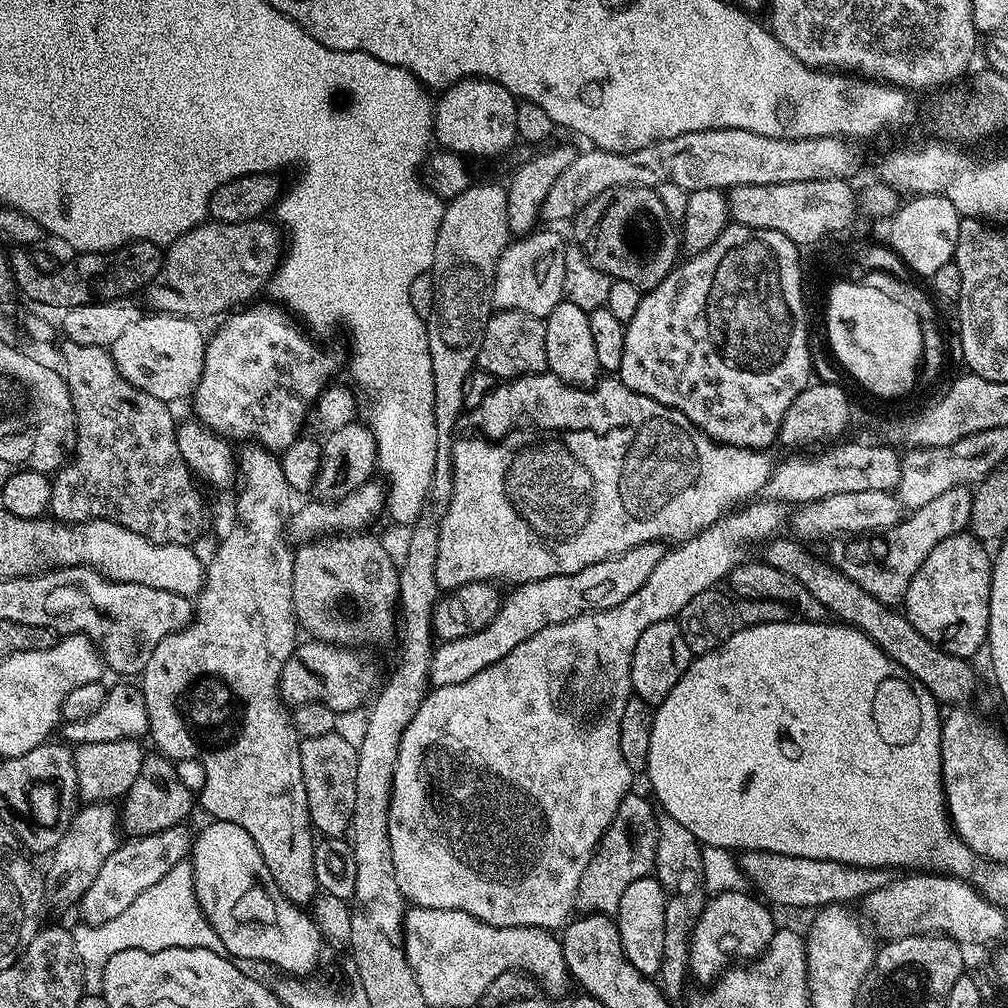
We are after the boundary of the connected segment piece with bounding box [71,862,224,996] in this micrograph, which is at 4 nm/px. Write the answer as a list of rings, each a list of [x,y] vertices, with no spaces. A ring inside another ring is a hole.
[[[188,862],[175,864],[162,878],[162,882],[156,882],[118,918],[110,918],[110,922],[102,922],[95,926],[79,926],[71,929],[72,937],[76,943],[76,953],[80,964],[84,968],[84,991],[89,996],[99,996],[102,993],[102,974],[106,962],[114,954],[122,950],[146,950],[157,952],[158,950],[170,950],[171,948],[205,948],[223,953],[224,947],[214,934],[210,922],[204,917],[204,911],[200,909],[200,903],[196,901],[196,887],[192,877],[192,865]]]

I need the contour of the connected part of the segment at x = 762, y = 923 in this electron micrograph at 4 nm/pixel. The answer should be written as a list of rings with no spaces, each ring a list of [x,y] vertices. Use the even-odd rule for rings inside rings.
[[[743,892],[719,893],[705,903],[691,934],[688,962],[694,980],[713,983],[724,966],[736,956],[757,959],[767,951],[776,931],[772,910],[761,899],[756,900]]]

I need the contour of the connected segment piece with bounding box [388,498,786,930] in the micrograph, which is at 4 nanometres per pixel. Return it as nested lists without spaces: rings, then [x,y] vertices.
[[[767,498],[757,499],[739,510],[729,511],[709,528],[703,528],[697,536],[691,536],[679,546],[673,547],[676,548],[673,552],[665,551],[658,566],[654,566],[654,571],[650,573],[650,578],[646,578],[646,582],[642,582],[642,586],[638,586],[638,590],[630,594],[626,602],[607,608],[604,612],[587,612],[562,624],[546,626],[538,634],[526,638],[526,642],[510,650],[506,658],[474,674],[474,678],[458,682],[458,686],[442,686],[428,692],[418,714],[414,714],[414,718],[402,734],[400,757],[392,775],[392,794],[388,798],[390,854],[398,886],[409,905],[465,912],[475,920],[481,920],[483,924],[495,928],[560,930],[567,925],[576,908],[578,882],[582,878],[582,870],[586,870],[592,852],[598,846],[604,831],[610,826],[622,798],[629,795],[631,788],[628,787],[634,780],[630,766],[626,766],[626,761],[622,758],[622,746],[618,746],[618,722],[622,718],[622,710],[626,710],[626,702],[633,695],[632,659],[634,646],[638,646],[638,638],[642,638],[642,630],[646,630],[646,626],[654,626],[654,622],[679,617],[680,611],[686,606],[686,602],[690,602],[690,598],[694,598],[694,594],[702,594],[708,588],[716,588],[719,580],[720,583],[727,581],[728,576],[745,559],[744,540],[748,544],[760,546],[779,537],[782,532],[780,527],[784,524],[784,512],[785,505]]]

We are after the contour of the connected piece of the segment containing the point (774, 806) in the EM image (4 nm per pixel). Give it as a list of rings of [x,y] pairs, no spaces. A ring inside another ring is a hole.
[[[789,618],[768,625],[740,626],[730,638],[726,638],[726,642],[693,659],[674,690],[670,690],[663,702],[654,708],[646,777],[652,783],[651,795],[655,803],[664,807],[663,815],[674,818],[674,822],[684,826],[701,845],[709,848],[740,848],[741,853],[772,852],[794,858],[833,859],[858,867],[927,870],[932,874],[958,876],[971,881],[978,857],[956,835],[944,802],[940,757],[941,705],[922,682],[892,660],[866,633],[843,622],[828,623]]]

